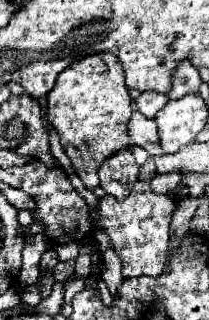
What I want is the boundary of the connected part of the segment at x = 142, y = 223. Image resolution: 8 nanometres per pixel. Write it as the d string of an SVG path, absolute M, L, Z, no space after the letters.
M137 182L123 202L117 202L113 196L103 196L99 200L99 210L103 214L101 228L113 240L115 252L123 260L125 278L159 276L163 272L169 252L169 220L175 206L171 196L151 192L149 182Z

